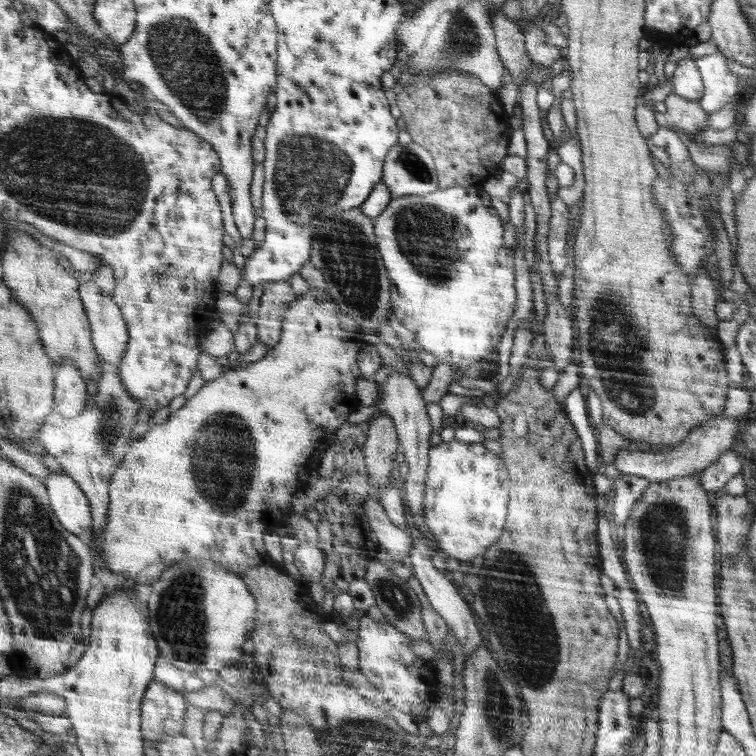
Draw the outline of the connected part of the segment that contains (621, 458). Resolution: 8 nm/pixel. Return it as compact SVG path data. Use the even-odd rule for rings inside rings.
M718 415L716 419L709 420L690 432L690 436L687 436L682 444L674 445L672 449L664 448L658 454L640 446L634 446L633 451L631 447L624 446L614 456L614 469L620 475L642 476L652 483L672 480L676 477L694 474L694 472L700 474L714 463L717 457L730 449L733 438L739 431L738 424L740 420L737 417Z

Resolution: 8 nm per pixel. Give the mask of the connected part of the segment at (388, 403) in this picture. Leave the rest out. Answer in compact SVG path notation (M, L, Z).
M388 366L386 367L389 369L388 381L382 385L383 397L381 398L381 401L376 404L377 410L378 413L391 416L391 419L397 428L401 447L402 450L404 450L404 456L406 456L405 462L410 468L410 473L408 473L408 476L404 478L405 482L403 484L402 497L404 496L406 499L404 499L403 502L406 502L406 504L410 507L412 516L414 517L414 522L416 522L416 526L418 526L420 532L422 532L422 534L426 534L426 538L429 538L432 542L434 542L434 546L436 546L437 542L435 542L432 534L429 533L428 524L425 523L424 519L425 480L429 474L429 450L432 447L432 444L430 443L430 433L432 432L432 427L430 426L430 419L426 409L427 404L423 398L421 389L418 388L416 383L408 375L391 369Z

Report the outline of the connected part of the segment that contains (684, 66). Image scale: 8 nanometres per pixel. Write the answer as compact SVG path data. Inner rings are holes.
M680 59L672 77L673 92L693 101L700 100L705 94L701 71L692 59Z

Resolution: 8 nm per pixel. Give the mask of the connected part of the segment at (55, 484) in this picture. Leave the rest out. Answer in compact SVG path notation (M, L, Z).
M66 472L48 477L51 503L62 524L74 534L88 536L93 530L94 515L90 497L81 484Z

